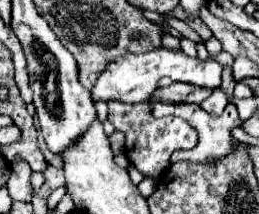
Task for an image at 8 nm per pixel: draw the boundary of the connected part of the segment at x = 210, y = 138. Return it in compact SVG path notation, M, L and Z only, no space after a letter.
M152 103L152 113L154 113L154 117L178 115L178 117L186 119L198 131L198 137L200 137L198 145L192 151L176 151L176 153L172 153L172 157L170 157L172 163L190 161L190 163L212 165L216 161L220 161L222 157L226 157L228 153L232 153L232 135L230 135L230 129L242 125L242 119L238 117L238 111L236 111L236 107L232 103L228 103L228 107L224 109L224 113L220 117L214 117L214 115L206 113L200 105L162 105L162 103Z

